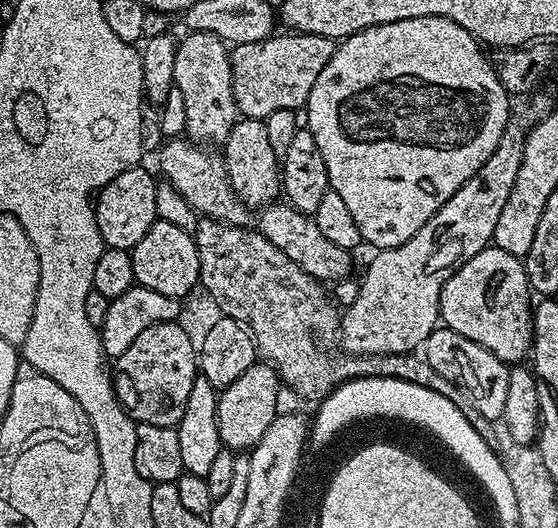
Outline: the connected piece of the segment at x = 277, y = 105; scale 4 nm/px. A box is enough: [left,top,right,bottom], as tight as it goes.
[231,34,337,120]

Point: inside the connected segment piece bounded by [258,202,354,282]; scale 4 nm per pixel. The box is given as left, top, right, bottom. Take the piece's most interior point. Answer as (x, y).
(296, 234)

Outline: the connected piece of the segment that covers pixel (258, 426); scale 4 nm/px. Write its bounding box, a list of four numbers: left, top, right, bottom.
[216,362,282,450]

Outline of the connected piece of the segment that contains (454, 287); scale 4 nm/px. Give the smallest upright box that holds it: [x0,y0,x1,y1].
[440,246,533,366]

